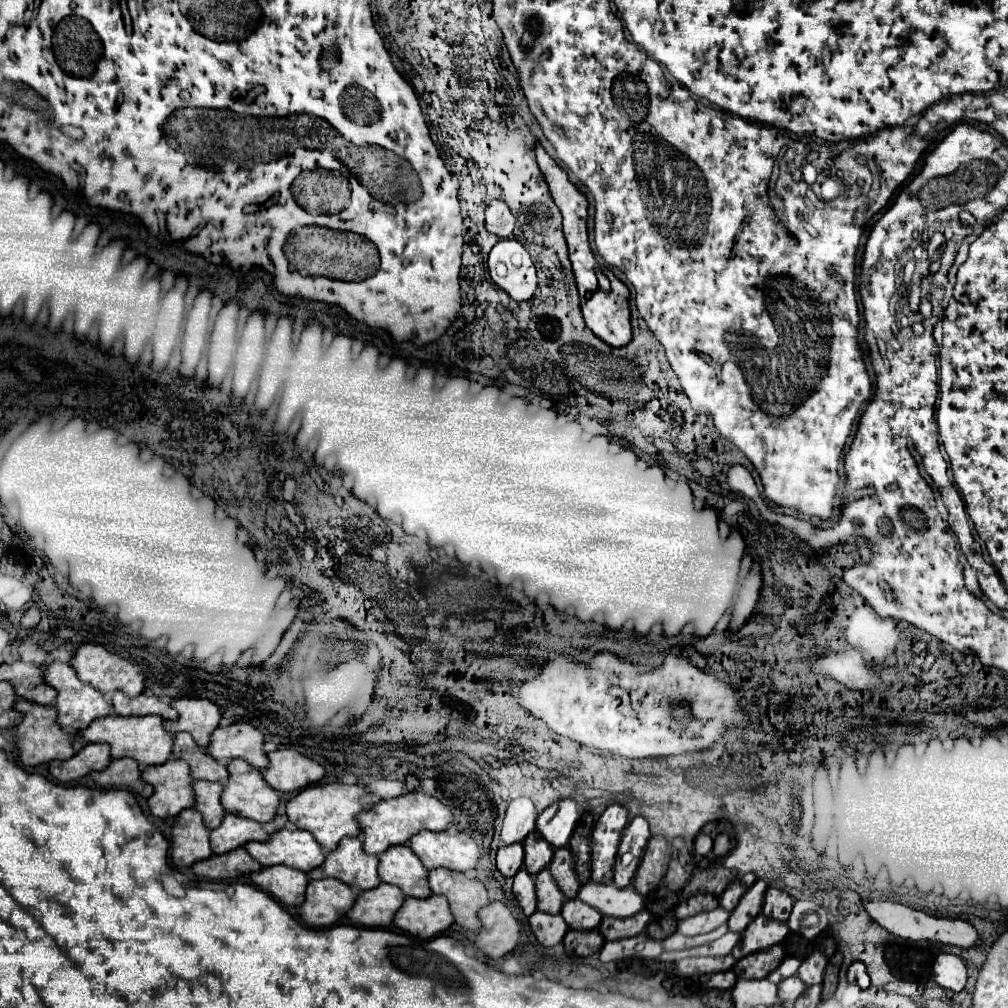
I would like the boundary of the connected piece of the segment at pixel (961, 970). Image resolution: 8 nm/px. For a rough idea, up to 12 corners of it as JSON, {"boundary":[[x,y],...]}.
{"boundary":[[940,953],[934,979],[944,989],[962,991],[968,981],[964,961]]}

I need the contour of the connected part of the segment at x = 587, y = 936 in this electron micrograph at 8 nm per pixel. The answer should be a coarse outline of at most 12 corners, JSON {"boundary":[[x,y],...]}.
{"boundary":[[598,929],[564,937],[566,953],[588,957],[598,953],[604,937]]}

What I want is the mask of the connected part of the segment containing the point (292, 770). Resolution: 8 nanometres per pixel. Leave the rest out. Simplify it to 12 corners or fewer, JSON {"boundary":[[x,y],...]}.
{"boundary":[[294,749],[268,753],[262,775],[282,793],[312,787],[326,775]]}

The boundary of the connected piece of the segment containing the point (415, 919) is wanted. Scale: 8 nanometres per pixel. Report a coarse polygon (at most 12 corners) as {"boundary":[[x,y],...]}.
{"boundary":[[444,895],[408,897],[394,923],[432,939],[454,923]]}

